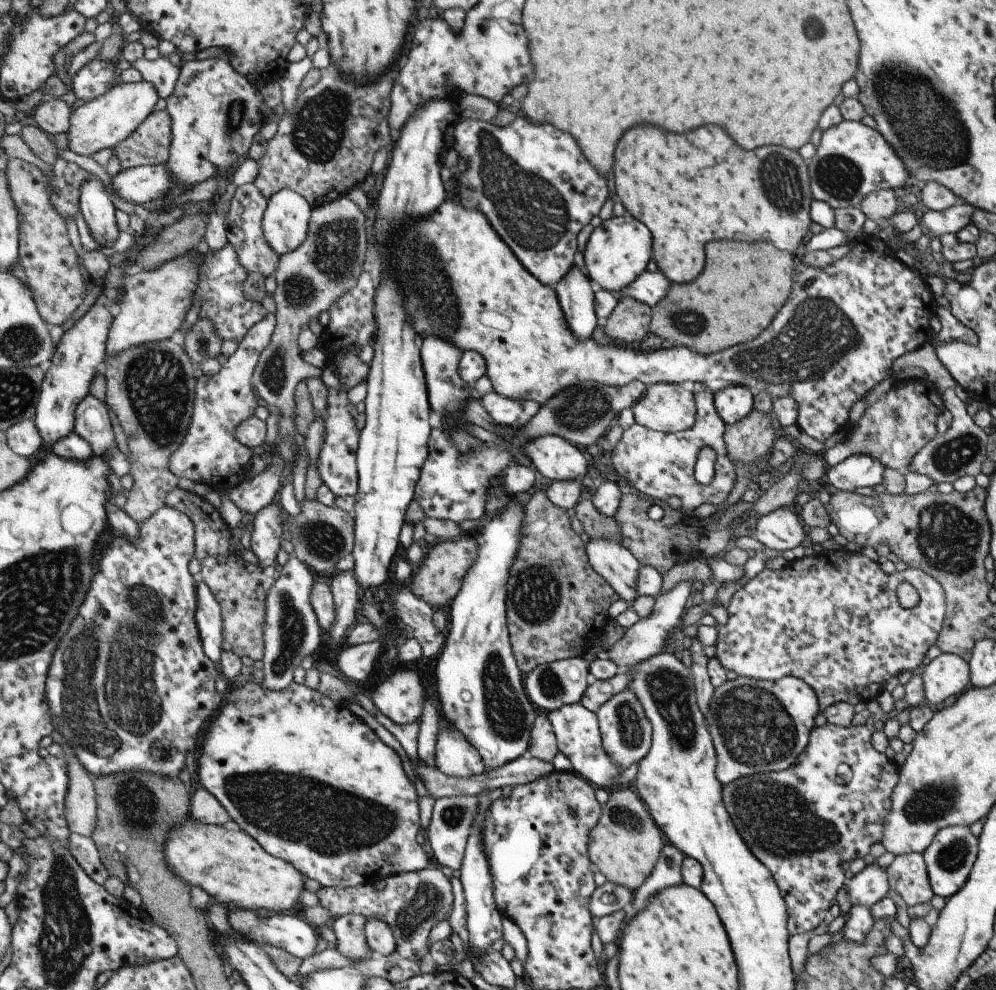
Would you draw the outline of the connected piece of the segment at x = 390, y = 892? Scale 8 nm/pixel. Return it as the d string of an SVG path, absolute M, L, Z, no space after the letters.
M440 867L431 869L421 869L418 871L407 871L395 873L387 877L384 881L384 887L381 890L374 889L372 885L357 885L354 887L320 887L315 894L317 895L319 905L330 912L330 915L338 917L341 915L353 914L362 917L377 917L389 925L395 939L394 950L407 960L419 963L421 958L428 956L428 934L430 928L442 920L444 909L446 914L451 914L451 904L453 904L453 895L451 895L451 885L449 878L442 872Z

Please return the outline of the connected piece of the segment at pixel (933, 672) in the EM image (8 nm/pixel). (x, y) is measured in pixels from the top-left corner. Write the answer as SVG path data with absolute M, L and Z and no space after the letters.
M942 653L931 659L920 677L925 700L939 704L967 688L970 682L968 662L956 654Z

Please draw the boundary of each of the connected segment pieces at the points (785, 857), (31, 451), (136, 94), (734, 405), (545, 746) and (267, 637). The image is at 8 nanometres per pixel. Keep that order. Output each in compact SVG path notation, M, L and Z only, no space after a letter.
M869 714L866 723L862 726L838 727L831 723L825 723L820 727L813 727L811 732L809 732L808 741L803 752L797 755L795 762L791 766L782 771L747 775L722 785L722 801L727 814L731 817L731 822L734 824L743 842L747 845L748 851L771 873L777 888L782 894L783 900L786 902L786 929L789 931L789 936L803 932L807 933L813 930L825 918L825 913L831 906L831 900L836 898L838 890L844 886L845 872L841 868L841 864L845 864L845 862L850 863L852 860L862 859L863 856L867 856L867 853L870 852L870 846L879 843L882 839L882 824L888 816L892 805L890 794L898 781L898 768L892 761L887 759L887 756L876 752L871 747L869 740L874 732L872 722L873 716Z
M29 419L12 426L7 432L11 448L21 456L31 458L39 452L44 440L35 419Z
M143 80L138 83L117 84L98 99L75 104L70 130L67 132L69 150L91 157L100 150L116 148L151 116L157 95L154 86Z
M731 385L712 393L716 413L726 424L741 420L753 409L752 392L743 385Z
M537 711L532 729L530 730L526 755L551 763L557 751L556 738L546 717L546 712Z
M293 555L288 557L284 566L278 568L278 574L265 597L261 659L263 682L259 683L274 692L285 688L292 681L292 673L299 668L300 660L305 656L318 656L323 634L310 605L310 590L314 581L308 568Z

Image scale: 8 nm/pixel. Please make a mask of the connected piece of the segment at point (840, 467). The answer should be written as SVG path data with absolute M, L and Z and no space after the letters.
M856 454L844 458L825 473L829 490L851 491L853 488L869 488L882 482L884 466L869 455Z

